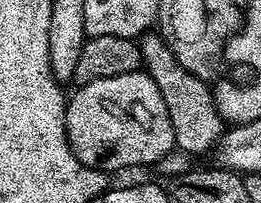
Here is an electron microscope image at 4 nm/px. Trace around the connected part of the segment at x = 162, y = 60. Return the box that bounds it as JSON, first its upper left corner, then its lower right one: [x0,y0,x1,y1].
[139,31,223,158]

